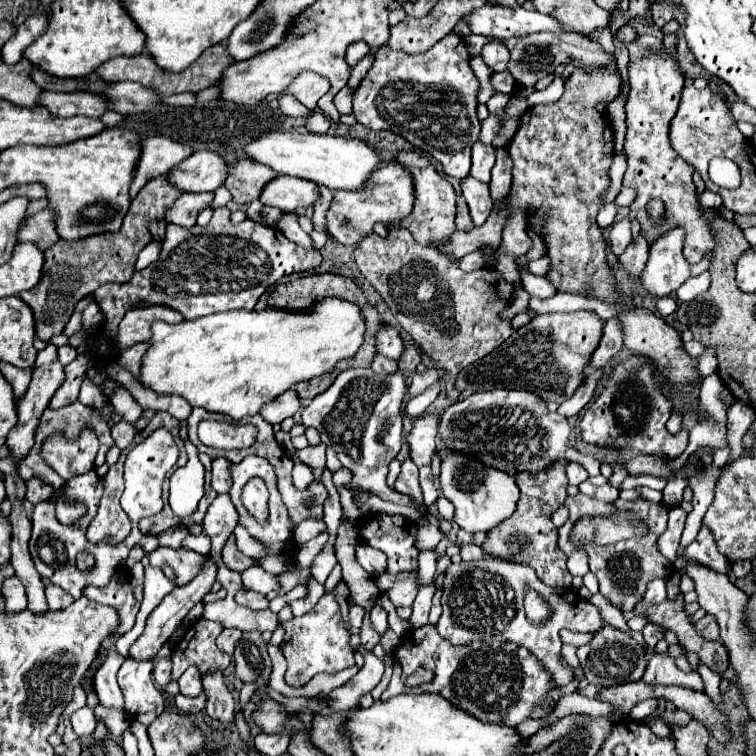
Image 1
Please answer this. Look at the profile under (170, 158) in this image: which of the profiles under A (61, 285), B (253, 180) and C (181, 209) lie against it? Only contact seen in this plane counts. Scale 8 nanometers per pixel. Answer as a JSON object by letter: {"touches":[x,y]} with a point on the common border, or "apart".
{"A":{"touches":[146,182]},"B":"apart","C":"apart"}

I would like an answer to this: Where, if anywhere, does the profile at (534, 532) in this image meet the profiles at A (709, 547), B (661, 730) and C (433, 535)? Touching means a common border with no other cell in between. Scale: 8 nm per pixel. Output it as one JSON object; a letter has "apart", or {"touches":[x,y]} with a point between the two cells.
{"A":"apart","B":"apart","C":"apart"}

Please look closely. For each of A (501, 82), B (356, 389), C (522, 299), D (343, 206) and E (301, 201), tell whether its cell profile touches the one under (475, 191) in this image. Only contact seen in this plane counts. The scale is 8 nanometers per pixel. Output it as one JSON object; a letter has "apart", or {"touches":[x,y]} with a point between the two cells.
{"A":"apart","B":"apart","C":"apart","D":"apart","E":"apart"}

